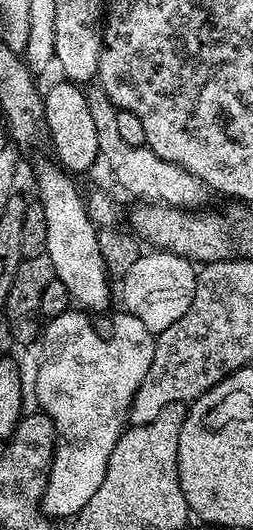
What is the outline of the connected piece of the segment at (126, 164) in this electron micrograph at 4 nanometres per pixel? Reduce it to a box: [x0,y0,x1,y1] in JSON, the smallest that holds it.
[85,85,209,209]

